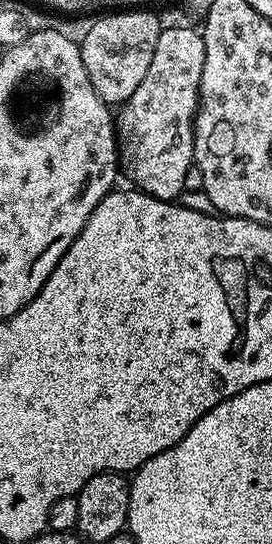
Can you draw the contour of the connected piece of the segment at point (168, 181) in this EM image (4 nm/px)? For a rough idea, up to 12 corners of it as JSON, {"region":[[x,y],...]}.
{"region":[[163,28],[116,117],[120,165],[174,201],[194,165],[204,39]]}

